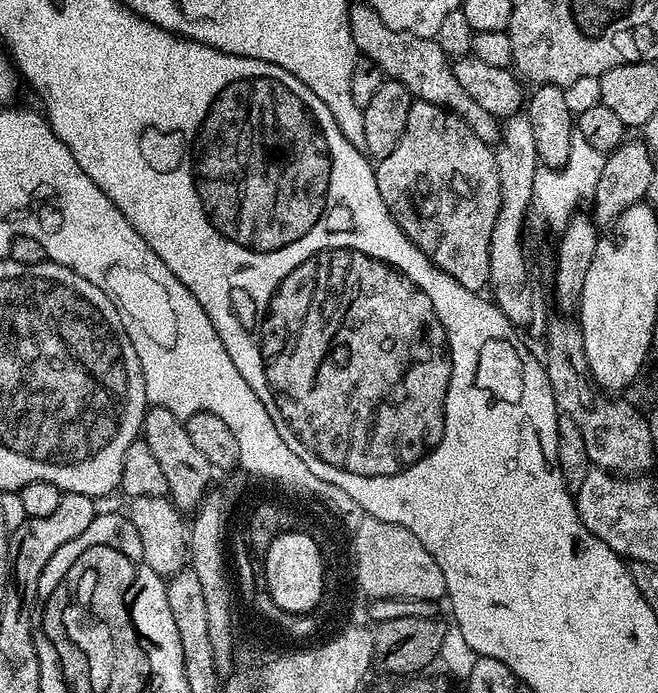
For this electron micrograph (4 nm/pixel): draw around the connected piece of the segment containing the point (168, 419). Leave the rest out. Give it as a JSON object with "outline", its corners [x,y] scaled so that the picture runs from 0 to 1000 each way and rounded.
{"outline":[[[226,587],[219,596],[216,633],[228,644],[228,655],[246,672],[246,684],[255,697],[255,716],[275,740],[292,742],[304,732],[304,723],[316,714],[325,677],[301,648],[286,625],[284,610],[251,589]]]}

